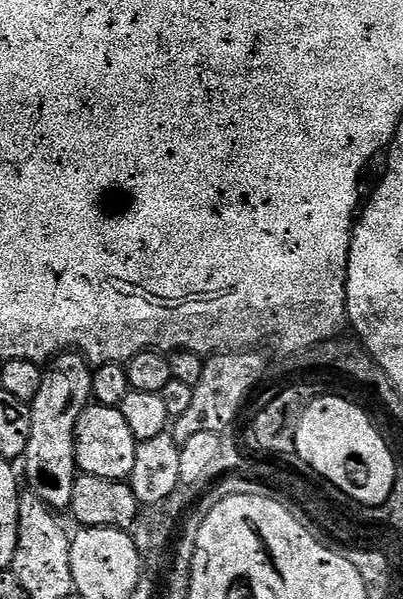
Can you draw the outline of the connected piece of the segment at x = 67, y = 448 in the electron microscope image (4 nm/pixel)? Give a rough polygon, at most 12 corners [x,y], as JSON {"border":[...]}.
{"border":[[49,360],[24,456],[35,494],[69,508],[92,364]]}

